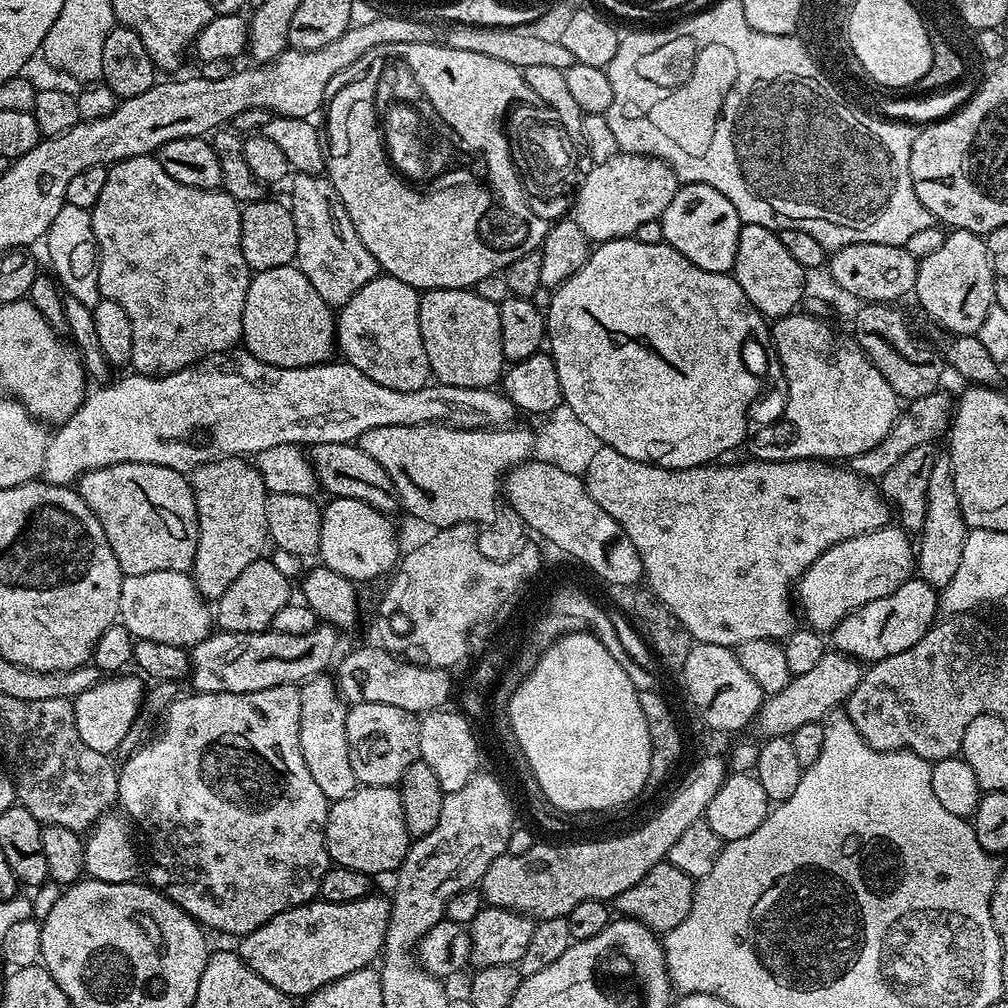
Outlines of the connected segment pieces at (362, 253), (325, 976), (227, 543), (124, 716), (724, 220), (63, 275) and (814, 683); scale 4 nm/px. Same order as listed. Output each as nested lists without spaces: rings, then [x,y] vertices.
[[[296,174],[291,177],[291,184],[290,207],[298,234],[294,264],[328,305],[341,306],[378,275],[374,254],[362,246],[362,238],[358,238],[358,230],[354,230],[354,222],[350,222],[350,214],[346,214],[327,175]]]
[[[369,894],[363,896],[361,900],[341,904],[331,904],[317,898],[310,904],[286,910],[270,918],[262,926],[258,926],[258,930],[239,937],[240,957],[246,962],[246,966],[250,966],[250,970],[254,970],[254,974],[258,974],[258,978],[266,978],[270,986],[282,990],[287,996],[293,998],[307,998],[322,986],[338,978],[346,974],[354,974],[354,970],[369,967],[383,953],[391,903],[387,897],[376,895]]]
[[[244,456],[200,464],[192,469],[190,483],[198,514],[198,550],[190,575],[205,600],[215,602],[250,562],[261,559],[260,551],[269,543],[266,506],[270,493],[255,463]]]
[[[112,674],[103,682],[96,684],[86,694],[78,694],[72,701],[74,722],[78,725],[78,734],[90,750],[105,754],[115,753],[115,748],[128,736],[136,715],[140,712],[140,703],[144,700],[145,681],[139,675]]]
[[[685,184],[677,187],[674,198],[670,198],[670,206],[666,206],[659,222],[664,243],[690,258],[694,266],[707,272],[731,273],[742,221],[738,210],[734,210],[734,202],[730,202],[726,194],[718,194],[714,186],[705,184]]]
[[[65,203],[55,215],[54,222],[46,235],[48,242],[48,260],[55,279],[69,296],[78,298],[86,307],[93,308],[102,299],[98,286],[98,262],[100,257],[94,238],[91,211],[82,206],[70,206]]]
[[[824,651],[822,658],[818,658],[814,670],[793,676],[786,690],[778,690],[778,694],[767,697],[760,705],[758,725],[760,724],[761,730],[765,732],[763,735],[768,738],[791,737],[792,733],[802,726],[823,721],[825,717],[839,709],[836,708],[839,704],[841,707],[847,701],[848,695],[858,686],[861,675],[861,661],[845,656],[843,652]]]

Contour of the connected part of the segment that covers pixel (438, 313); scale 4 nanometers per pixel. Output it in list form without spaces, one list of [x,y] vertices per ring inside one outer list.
[[[434,288],[425,291],[420,297],[420,328],[429,370],[439,383],[463,388],[491,388],[501,383],[506,371],[506,361],[502,354],[499,304],[480,297],[475,290]]]

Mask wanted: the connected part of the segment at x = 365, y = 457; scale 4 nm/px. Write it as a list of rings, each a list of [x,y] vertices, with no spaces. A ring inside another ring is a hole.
[[[320,443],[310,450],[312,468],[316,472],[317,483],[330,492],[331,497],[354,498],[366,502],[372,508],[385,514],[392,514],[395,508],[401,507],[400,498],[396,494],[396,487],[386,470],[374,461],[370,455],[362,451],[355,443]]]

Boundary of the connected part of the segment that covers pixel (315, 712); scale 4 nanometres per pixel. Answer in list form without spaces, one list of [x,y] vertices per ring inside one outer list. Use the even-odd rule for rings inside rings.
[[[317,674],[310,677],[309,680],[305,680],[303,684],[299,685],[299,689],[300,701],[302,702],[302,714],[300,715],[302,758],[306,758],[306,766],[314,778],[314,783],[322,790],[322,794],[326,794],[329,801],[341,800],[348,797],[358,787],[354,778],[354,769],[350,766],[350,754],[346,742],[346,718],[348,717],[349,705],[340,695],[337,681],[328,674]]]

